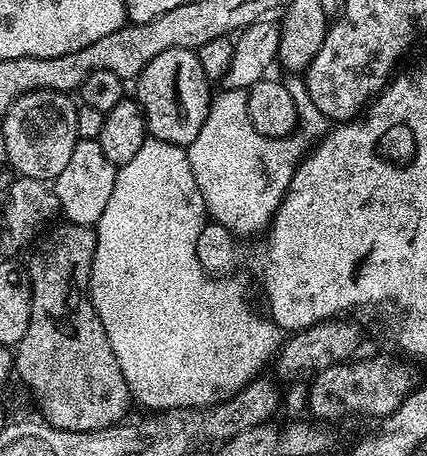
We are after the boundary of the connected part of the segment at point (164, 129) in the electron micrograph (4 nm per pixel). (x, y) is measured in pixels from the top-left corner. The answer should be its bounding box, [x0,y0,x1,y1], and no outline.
[136,48,212,148]

